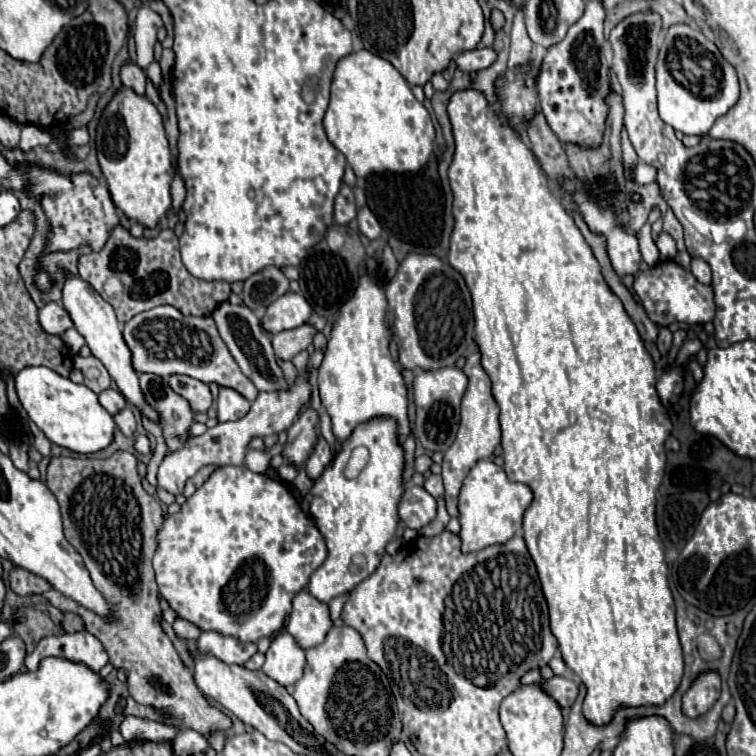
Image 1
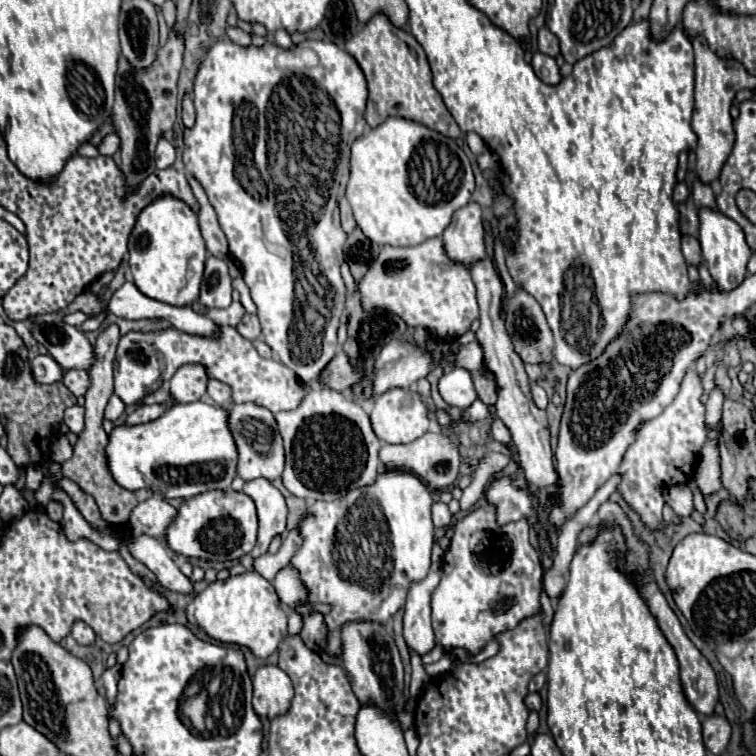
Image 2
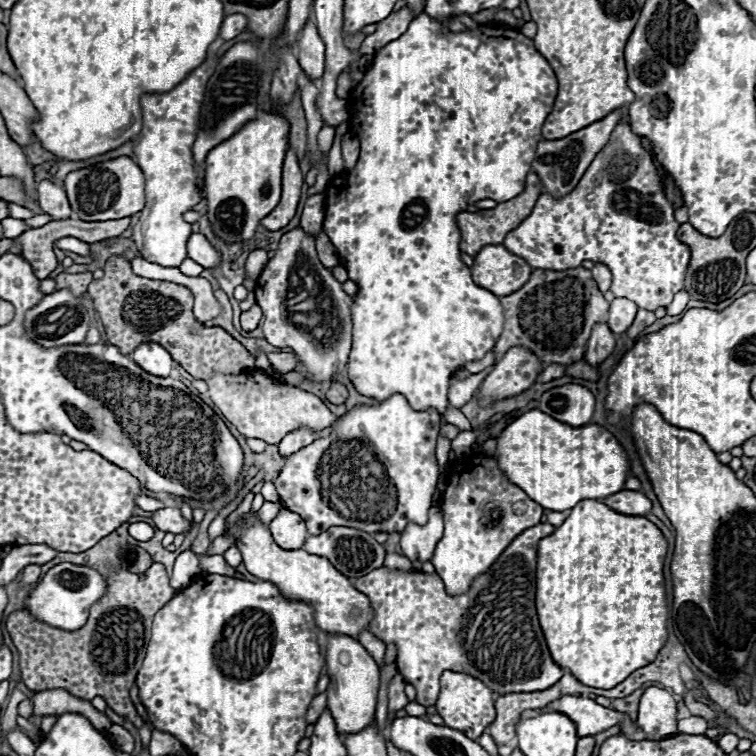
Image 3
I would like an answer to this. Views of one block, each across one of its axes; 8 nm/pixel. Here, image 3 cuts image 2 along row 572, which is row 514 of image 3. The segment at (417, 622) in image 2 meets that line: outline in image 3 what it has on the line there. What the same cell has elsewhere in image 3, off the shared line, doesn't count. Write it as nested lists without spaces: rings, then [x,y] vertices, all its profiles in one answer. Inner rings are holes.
[[[432,506],[426,524],[420,526],[420,524],[410,522],[404,528],[402,540],[400,540],[404,556],[408,556],[412,562],[426,562],[426,560],[430,560],[438,540],[442,538],[442,530],[444,530],[444,524],[442,524],[440,510],[436,506]]]

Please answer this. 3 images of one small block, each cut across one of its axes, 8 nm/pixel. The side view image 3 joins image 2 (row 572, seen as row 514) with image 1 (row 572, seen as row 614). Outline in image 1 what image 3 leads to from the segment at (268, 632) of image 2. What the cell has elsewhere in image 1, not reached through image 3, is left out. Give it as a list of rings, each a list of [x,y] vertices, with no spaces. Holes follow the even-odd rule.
[[[380,416],[358,424],[352,436],[338,446],[336,456],[324,468],[312,490],[301,502],[302,511],[314,518],[328,546],[324,564],[312,574],[308,584],[308,592],[312,596],[322,602],[330,602],[334,596],[346,594],[356,588],[376,570],[384,556],[386,544],[394,538],[394,532],[400,524],[398,502],[404,492],[402,476],[404,448],[398,442],[398,424],[394,418]],[[356,446],[366,446],[370,450],[370,460],[358,474],[358,478],[348,480],[344,476],[344,466]]]

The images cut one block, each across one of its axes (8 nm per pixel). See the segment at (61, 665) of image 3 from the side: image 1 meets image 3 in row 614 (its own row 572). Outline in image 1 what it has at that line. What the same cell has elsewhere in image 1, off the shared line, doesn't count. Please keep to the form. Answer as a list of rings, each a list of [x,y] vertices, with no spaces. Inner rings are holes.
[[[114,452],[110,458],[66,458],[66,456],[54,456],[50,458],[48,470],[46,470],[46,486],[54,492],[62,522],[64,522],[64,536],[66,540],[76,548],[76,552],[82,556],[90,578],[96,586],[96,590],[108,600],[108,604],[116,604],[116,620],[104,620],[102,616],[96,616],[88,612],[88,608],[80,608],[74,600],[68,600],[66,596],[60,596],[42,576],[36,576],[32,572],[22,572],[22,568],[14,566],[10,570],[10,588],[18,596],[30,596],[40,594],[44,596],[52,606],[56,606],[60,612],[74,612],[84,620],[84,628],[94,634],[106,648],[112,666],[126,668],[128,670],[128,692],[130,696],[140,704],[150,704],[158,708],[168,708],[172,714],[180,716],[184,720],[186,728],[198,730],[200,734],[212,734],[212,732],[226,732],[232,728],[232,720],[212,706],[200,688],[196,688],[192,672],[180,662],[172,642],[164,634],[160,620],[160,604],[158,604],[158,586],[154,580],[154,568],[152,568],[152,556],[156,550],[156,534],[158,528],[164,522],[164,512],[160,506],[160,500],[150,496],[140,482],[140,476],[136,472],[136,456],[130,452]]]

